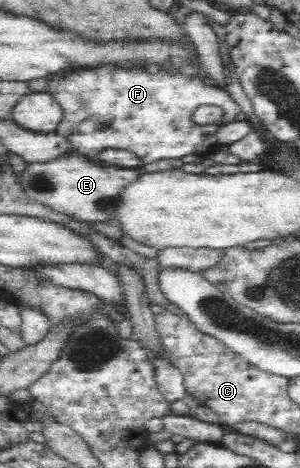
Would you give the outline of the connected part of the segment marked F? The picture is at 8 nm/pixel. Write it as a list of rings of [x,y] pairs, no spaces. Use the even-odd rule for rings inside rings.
[[[114,65],[64,73],[48,81],[42,92],[52,96],[62,108],[62,117],[54,132],[68,140],[70,149],[80,155],[96,155],[116,147],[132,151],[142,165],[160,159],[180,159],[196,151],[202,154],[215,151],[220,146],[216,143],[218,127],[233,122],[239,113],[238,104],[225,88],[200,78],[164,73],[150,75],[144,71],[116,69]],[[208,104],[224,111],[221,124],[194,125],[190,115],[196,107]]]

